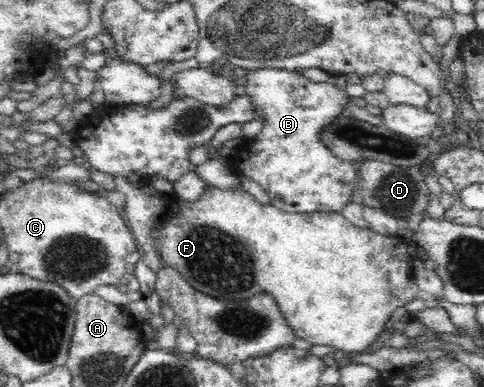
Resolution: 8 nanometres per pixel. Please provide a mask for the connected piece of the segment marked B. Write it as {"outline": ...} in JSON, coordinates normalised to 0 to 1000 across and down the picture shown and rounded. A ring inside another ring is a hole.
{"outline":[[[539,176],[514,181],[506,194],[510,222],[506,245],[523,264],[527,305],[541,310],[539,339],[523,364],[504,362],[483,385],[483,403],[473,413],[477,439],[486,452],[506,452],[531,468],[558,509],[558,525],[591,550],[647,553],[700,550],[709,535],[725,525],[729,488],[738,483],[740,429],[733,419],[709,416],[696,406],[665,364],[661,344],[669,328],[682,326],[705,292],[723,251],[709,225],[680,212],[649,212],[618,191],[614,183],[564,181]]]}

